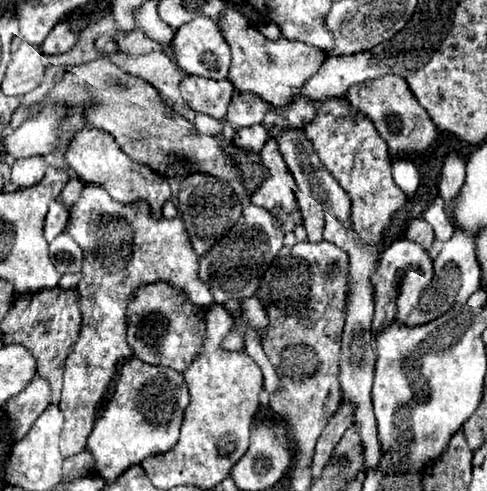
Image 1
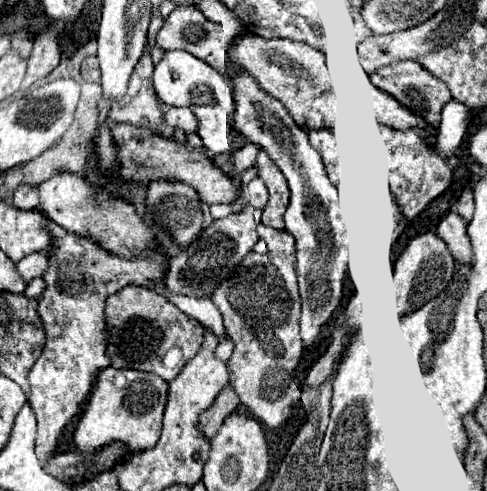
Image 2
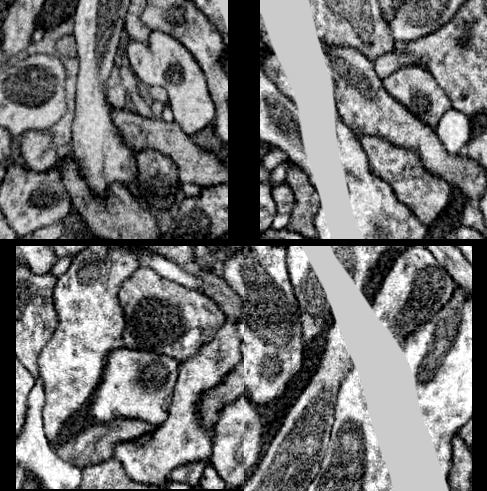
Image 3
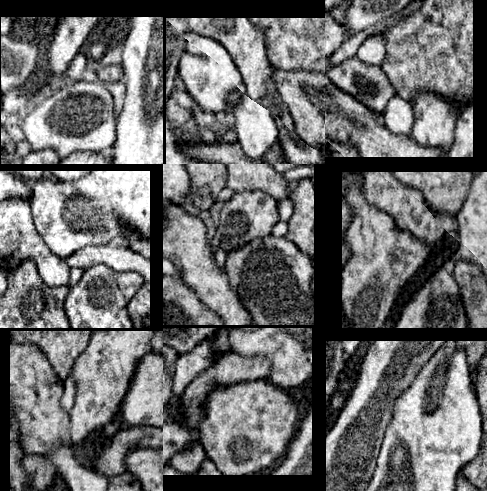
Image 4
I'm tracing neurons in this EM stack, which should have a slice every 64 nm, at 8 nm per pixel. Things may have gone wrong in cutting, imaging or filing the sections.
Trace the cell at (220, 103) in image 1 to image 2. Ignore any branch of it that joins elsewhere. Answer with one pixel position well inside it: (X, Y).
(176, 116)

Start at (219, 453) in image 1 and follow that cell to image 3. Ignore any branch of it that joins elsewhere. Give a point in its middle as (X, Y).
(149, 460)

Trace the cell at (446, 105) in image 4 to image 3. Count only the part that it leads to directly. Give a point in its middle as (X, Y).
(486, 141)

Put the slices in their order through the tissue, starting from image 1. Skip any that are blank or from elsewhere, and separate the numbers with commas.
1, 2, 3, 4

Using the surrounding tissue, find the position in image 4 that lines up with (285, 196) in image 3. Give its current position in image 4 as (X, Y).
(286, 205)

